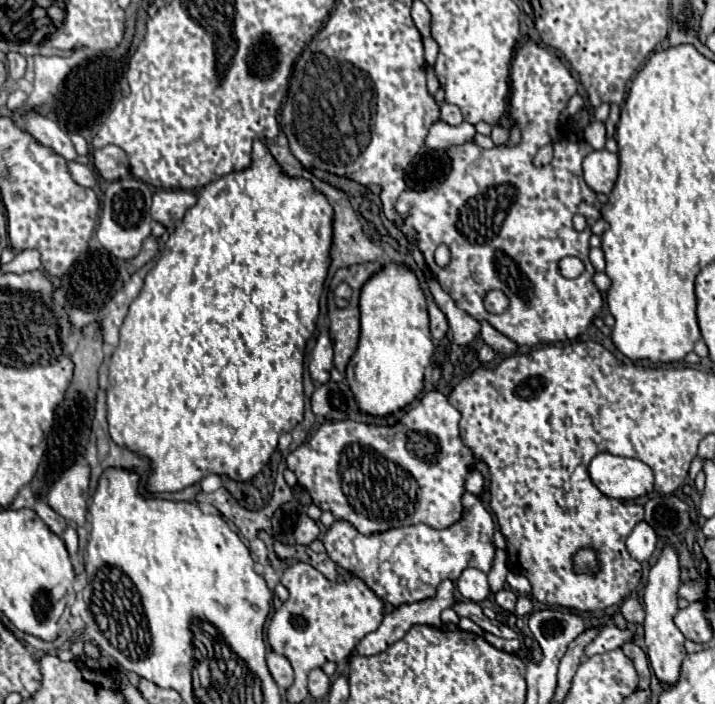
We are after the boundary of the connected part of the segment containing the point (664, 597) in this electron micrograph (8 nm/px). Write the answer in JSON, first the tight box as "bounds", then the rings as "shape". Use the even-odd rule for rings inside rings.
{"bounds":[645,545,687,683],"shape":[[[665,545],[661,551],[657,563],[649,571],[649,581],[645,587],[645,645],[647,645],[647,655],[649,655],[649,665],[653,673],[659,677],[661,683],[675,683],[679,677],[681,661],[687,655],[683,647],[683,633],[675,627],[673,615],[677,613],[677,589],[681,585],[681,561],[679,561],[679,551],[673,545]]]}

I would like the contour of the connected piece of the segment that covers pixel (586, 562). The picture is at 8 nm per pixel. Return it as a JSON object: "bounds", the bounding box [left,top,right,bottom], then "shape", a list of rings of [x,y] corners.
{"bounds":[573,549,599,575],"shape":[[[579,549],[573,555],[573,571],[577,575],[587,573],[587,575],[597,575],[599,573],[599,557],[595,549]]]}

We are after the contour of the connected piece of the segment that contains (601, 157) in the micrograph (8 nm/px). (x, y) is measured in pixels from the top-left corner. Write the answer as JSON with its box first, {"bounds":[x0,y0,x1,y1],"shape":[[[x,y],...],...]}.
{"bounds":[583,149,619,195],"shape":[[[607,149],[591,151],[583,161],[583,177],[595,193],[607,195],[613,189],[617,169],[619,169],[619,157],[617,153],[611,153]]]}

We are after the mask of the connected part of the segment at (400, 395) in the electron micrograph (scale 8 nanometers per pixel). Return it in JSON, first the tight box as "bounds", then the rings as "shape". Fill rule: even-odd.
{"bounds":[345,263,433,417],"shape":[[[387,263],[365,283],[359,309],[361,339],[347,365],[345,377],[363,413],[387,417],[409,405],[425,387],[425,367],[433,355],[427,301],[415,273],[401,265]]]}

